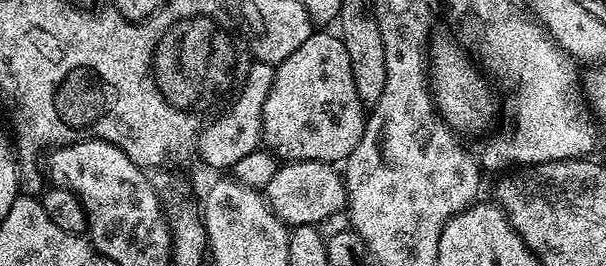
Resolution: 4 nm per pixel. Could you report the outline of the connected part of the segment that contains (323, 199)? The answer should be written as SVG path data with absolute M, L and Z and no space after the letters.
M285 162L278 165L271 184L263 191L265 201L273 214L286 226L317 226L347 206L345 180L342 171L336 165L327 162Z

